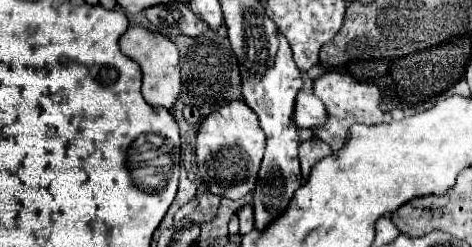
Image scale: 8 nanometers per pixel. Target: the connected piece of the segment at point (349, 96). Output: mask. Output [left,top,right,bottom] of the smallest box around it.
[313,73,383,151]

